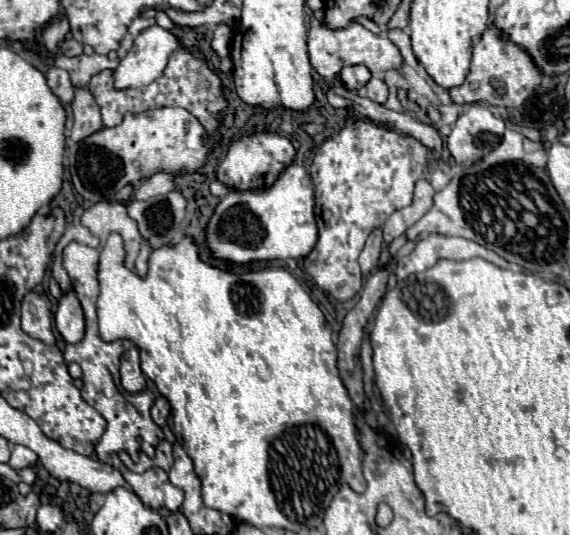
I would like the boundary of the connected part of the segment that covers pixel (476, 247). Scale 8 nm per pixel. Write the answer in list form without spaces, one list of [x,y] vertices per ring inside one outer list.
[[[434,234],[430,238],[422,238],[420,244],[414,248],[414,252],[404,256],[398,262],[394,274],[398,276],[398,280],[404,280],[410,274],[418,274],[422,270],[428,270],[430,266],[434,266],[442,258],[470,260],[476,256],[480,256],[500,268],[508,268],[508,262],[504,258],[500,258],[498,254],[494,254],[492,250],[488,250],[486,246],[480,246],[480,244],[466,240],[466,238],[452,238],[452,236]]]

